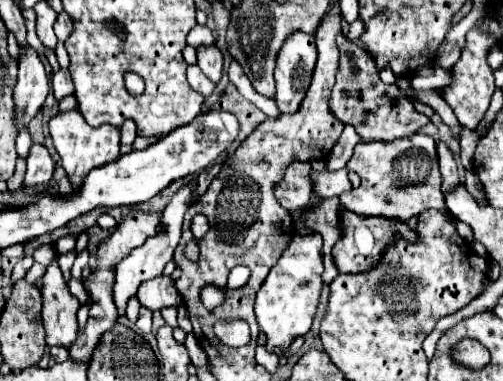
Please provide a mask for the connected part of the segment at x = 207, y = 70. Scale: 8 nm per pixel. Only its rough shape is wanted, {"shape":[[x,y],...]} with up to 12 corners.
{"shape":[[218,47],[198,49],[198,67],[218,83],[224,57]]}

